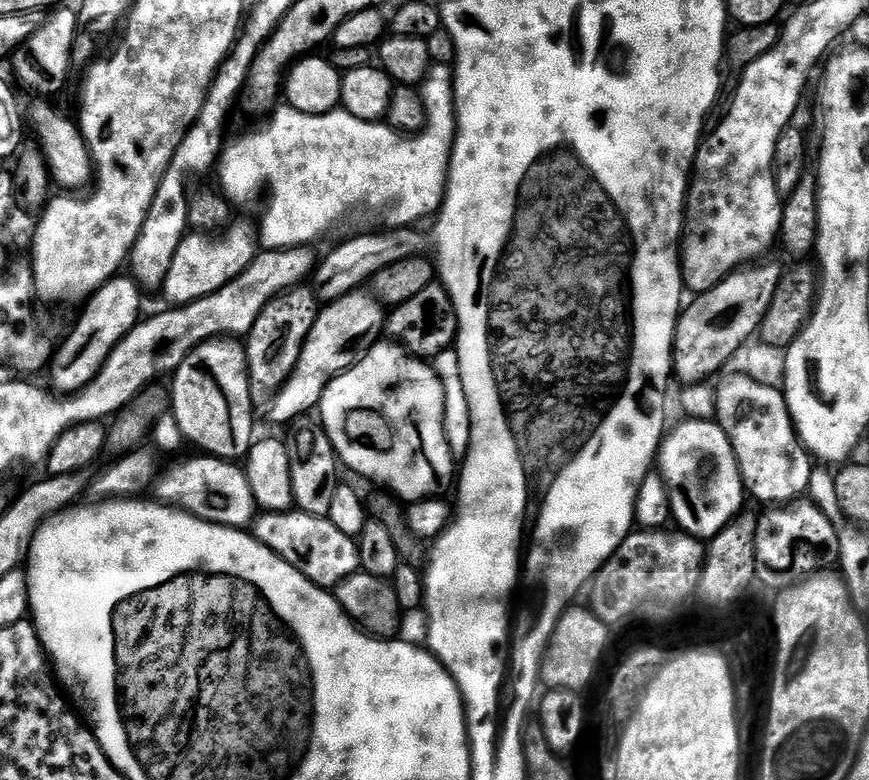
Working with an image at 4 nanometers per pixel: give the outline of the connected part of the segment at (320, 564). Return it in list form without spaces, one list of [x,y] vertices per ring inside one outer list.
[[[299,510],[260,514],[254,521],[254,535],[269,550],[290,562],[294,570],[325,590],[335,589],[336,585],[361,567],[357,541],[338,530],[323,516],[311,516]]]

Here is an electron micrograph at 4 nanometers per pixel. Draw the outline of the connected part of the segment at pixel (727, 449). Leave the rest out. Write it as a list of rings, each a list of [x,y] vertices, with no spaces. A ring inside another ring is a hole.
[[[688,418],[685,421],[685,424],[678,425],[673,432],[671,429],[670,436],[676,440],[704,440],[704,444],[665,447],[658,456],[658,472],[668,487],[671,519],[677,520],[687,535],[707,542],[717,536],[733,516],[745,507],[746,489],[744,479],[740,477],[740,463],[736,461],[732,443],[719,424],[711,419]]]

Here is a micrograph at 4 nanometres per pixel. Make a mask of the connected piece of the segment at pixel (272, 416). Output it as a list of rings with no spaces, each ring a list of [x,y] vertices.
[[[355,290],[351,293],[345,294],[331,303],[327,303],[316,317],[315,324],[311,328],[311,332],[304,341],[302,352],[299,356],[299,361],[296,364],[294,371],[292,371],[287,382],[275,393],[269,405],[268,418],[270,421],[281,424],[281,426],[291,423],[293,420],[305,415],[310,408],[315,409],[328,387],[329,381],[333,376],[338,376],[345,369],[352,366],[353,357],[342,356],[342,352],[348,349],[354,342],[362,339],[368,335],[374,328],[383,325],[382,308],[375,299],[367,293],[362,294],[362,291]]]

